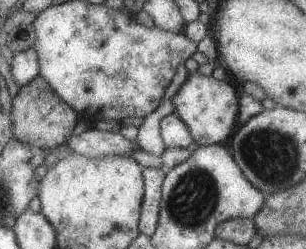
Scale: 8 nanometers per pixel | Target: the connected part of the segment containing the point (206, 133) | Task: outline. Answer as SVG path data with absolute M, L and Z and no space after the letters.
M196 71L189 75L171 100L175 105L175 113L190 129L194 145L209 146L224 143L232 135L234 127L238 126L240 98L241 93L228 81L218 80L212 75L204 76Z

